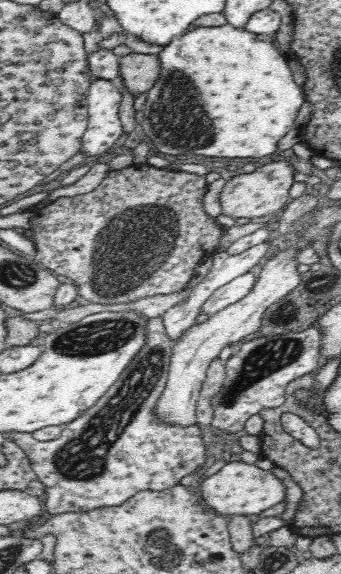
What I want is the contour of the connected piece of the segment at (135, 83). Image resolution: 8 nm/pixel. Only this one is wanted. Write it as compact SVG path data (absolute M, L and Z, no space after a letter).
M132 52L118 59L121 80L133 96L148 92L159 79L160 61L156 54Z

